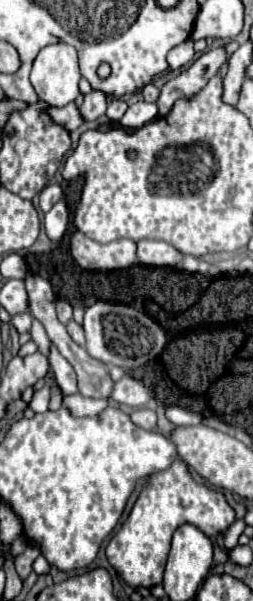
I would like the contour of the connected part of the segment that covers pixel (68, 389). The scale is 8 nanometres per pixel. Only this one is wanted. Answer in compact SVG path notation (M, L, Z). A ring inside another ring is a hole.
M52 345L52 351L50 351L50 363L54 367L54 373L56 373L56 383L62 387L64 393L76 393L76 373L72 369L72 365L54 349Z

